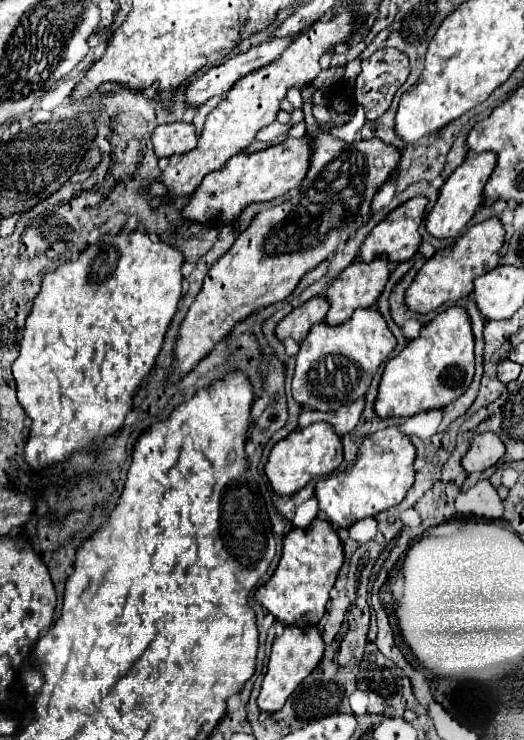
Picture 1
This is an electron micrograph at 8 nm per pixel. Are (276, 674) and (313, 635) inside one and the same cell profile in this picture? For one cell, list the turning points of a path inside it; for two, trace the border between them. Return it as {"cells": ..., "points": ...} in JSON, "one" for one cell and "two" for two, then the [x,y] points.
{"cells":"one","points":[[276,673],[286,662],[309,644]]}

